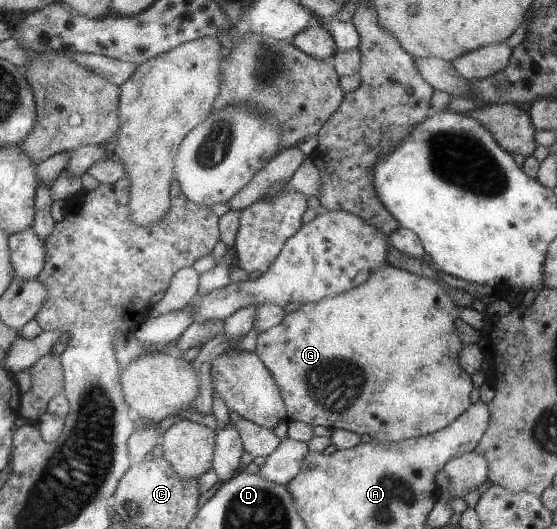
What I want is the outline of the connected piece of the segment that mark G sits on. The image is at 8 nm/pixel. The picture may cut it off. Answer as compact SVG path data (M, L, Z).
M391 265L385 266L385 268L379 268L377 272L373 272L363 284L359 284L351 290L321 299L319 302L302 304L296 311L284 315L284 319L277 326L258 334L255 354L263 361L265 368L272 373L273 380L276 381L280 395L283 397L288 419L305 422L312 427L325 426L331 431L343 429L360 436L367 434L377 442L395 442L437 432L465 412L471 404L469 402L470 374L465 374L457 360L457 354L459 354L463 342L459 340L459 334L455 332L455 326L453 326L453 322L455 322L454 303L447 298L447 294L443 292L443 288L439 284L441 284L439 280L435 284L431 278L419 278L418 275L409 274L405 269L398 269Z

